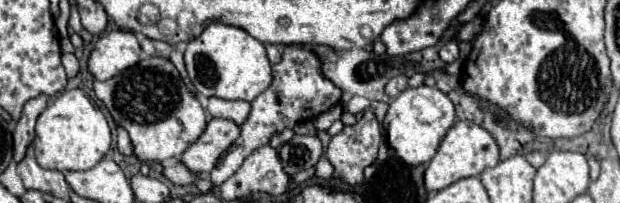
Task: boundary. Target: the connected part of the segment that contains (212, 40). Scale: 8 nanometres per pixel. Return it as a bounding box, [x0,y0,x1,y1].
[184,22,272,102]

